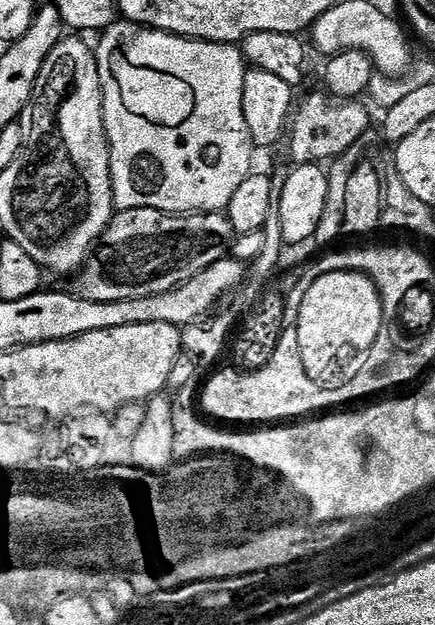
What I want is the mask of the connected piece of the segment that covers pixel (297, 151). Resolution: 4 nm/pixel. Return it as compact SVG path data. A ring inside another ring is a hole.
M327 92L308 94L304 99L295 103L290 115L290 134L292 130L292 162L296 164L324 164L336 160L352 146L361 141L360 136L368 126L368 110L356 100L337 100Z

